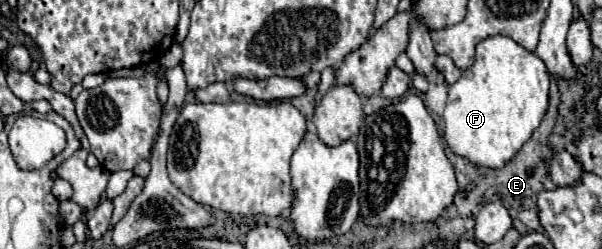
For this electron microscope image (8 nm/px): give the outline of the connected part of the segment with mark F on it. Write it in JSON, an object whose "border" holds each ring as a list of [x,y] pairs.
{"border":[[[503,35],[487,37],[477,45],[475,65],[463,71],[455,83],[447,85],[449,97],[443,113],[447,145],[453,149],[455,155],[469,159],[475,167],[499,169],[507,165],[543,121],[547,111],[547,99],[549,99],[549,83],[551,77],[545,69],[545,63],[541,63],[541,59],[537,59],[535,53],[525,51],[509,37]]]}

